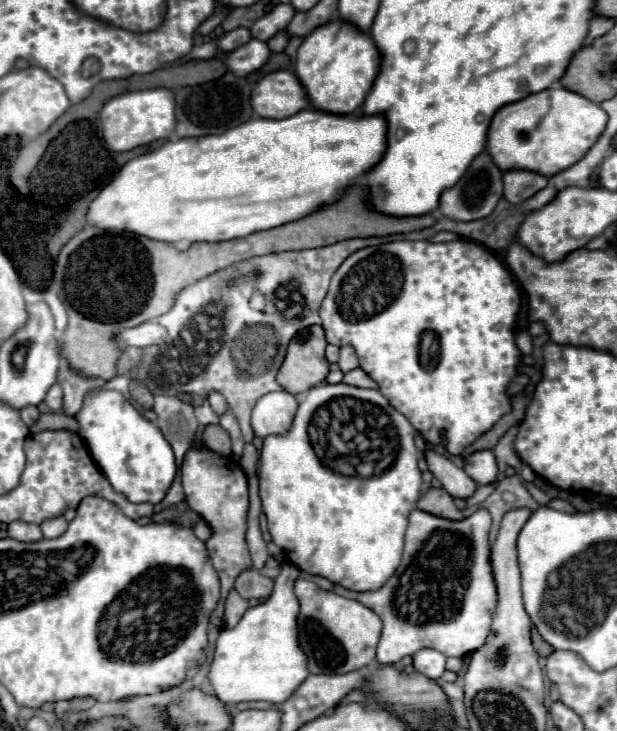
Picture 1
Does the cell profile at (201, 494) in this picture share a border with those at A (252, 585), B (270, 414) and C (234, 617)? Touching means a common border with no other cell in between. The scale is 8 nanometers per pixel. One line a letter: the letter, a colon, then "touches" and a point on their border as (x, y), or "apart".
A: touches (239, 574)
B: apart
C: touches (224, 607)

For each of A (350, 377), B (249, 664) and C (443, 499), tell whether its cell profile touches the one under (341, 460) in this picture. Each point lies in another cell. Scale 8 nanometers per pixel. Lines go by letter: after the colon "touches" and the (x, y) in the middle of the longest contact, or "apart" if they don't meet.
A: touches (357, 386)
B: touches (294, 564)
C: touches (418, 499)

